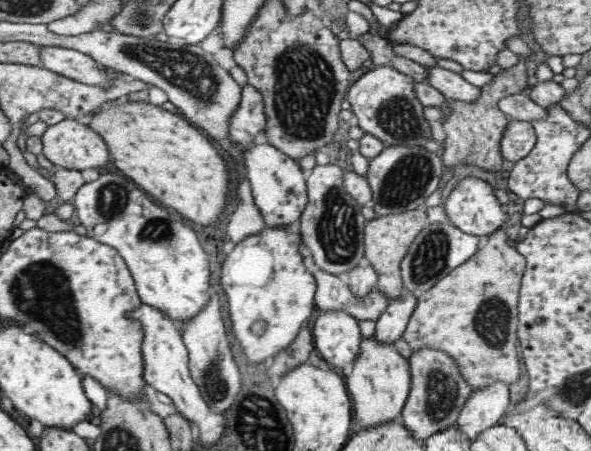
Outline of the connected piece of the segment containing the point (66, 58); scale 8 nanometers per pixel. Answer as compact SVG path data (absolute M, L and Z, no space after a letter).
M41 45L37 48L39 48L37 52L39 52L41 67L49 71L67 79L75 79L79 83L99 85L101 89L111 85L111 78L103 72L102 65L88 55L65 47Z

